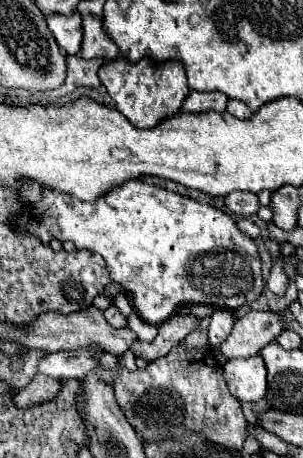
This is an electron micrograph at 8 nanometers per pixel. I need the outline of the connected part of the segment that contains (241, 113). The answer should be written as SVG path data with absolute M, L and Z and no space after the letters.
M229 99L227 101L227 113L231 113L233 117L237 117L237 119L249 119L253 113L249 111L249 107L245 105L245 103L241 103L241 101L237 101L237 99Z

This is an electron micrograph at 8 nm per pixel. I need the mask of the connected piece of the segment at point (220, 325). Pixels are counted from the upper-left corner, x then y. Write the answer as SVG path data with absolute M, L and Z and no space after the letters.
M215 311L211 315L211 323L209 323L209 341L211 347L217 349L221 345L221 341L231 333L235 317L229 311Z

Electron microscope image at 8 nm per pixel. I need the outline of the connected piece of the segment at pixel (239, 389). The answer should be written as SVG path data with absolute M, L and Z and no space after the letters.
M261 355L249 359L227 359L223 375L233 397L239 401L259 401L267 391L267 369Z

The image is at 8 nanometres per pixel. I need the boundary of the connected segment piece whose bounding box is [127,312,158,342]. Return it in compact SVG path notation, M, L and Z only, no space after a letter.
M136 312L131 313L127 317L128 327L132 329L140 340L151 342L155 339L158 329L155 325L151 325L143 321Z

